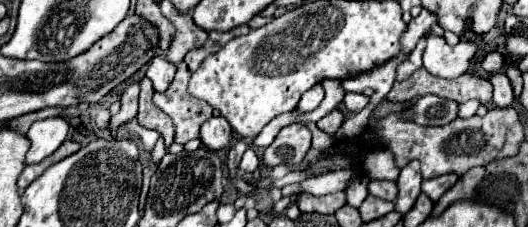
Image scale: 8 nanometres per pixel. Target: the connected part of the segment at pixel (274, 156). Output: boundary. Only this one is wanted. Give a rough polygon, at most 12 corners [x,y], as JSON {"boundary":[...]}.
{"boundary":[[302,123],[280,129],[264,165],[298,165],[310,149]]}

